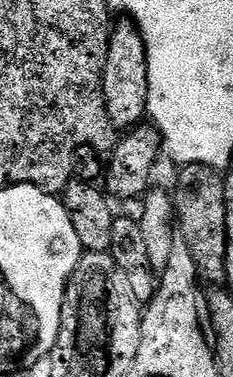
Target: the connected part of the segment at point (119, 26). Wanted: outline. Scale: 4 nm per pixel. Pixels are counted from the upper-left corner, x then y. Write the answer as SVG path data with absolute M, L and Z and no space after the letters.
M127 17L120 20L120 23L118 20L111 28L111 40L103 66L103 89L109 121L116 129L130 129L140 126L147 115L149 61L145 43L137 25Z

